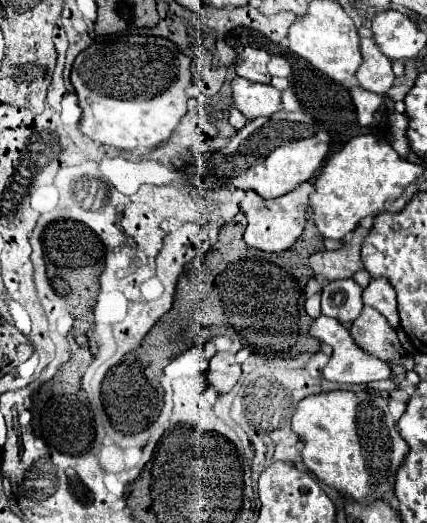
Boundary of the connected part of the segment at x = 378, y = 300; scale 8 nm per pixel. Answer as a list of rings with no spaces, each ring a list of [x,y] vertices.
[[[372,277],[368,287],[364,289],[364,303],[380,311],[388,323],[398,329],[400,319],[398,319],[398,303],[396,303],[396,291],[384,277]]]

